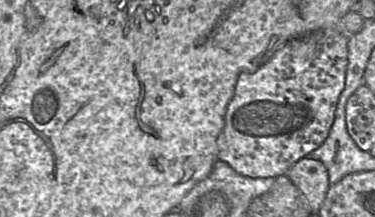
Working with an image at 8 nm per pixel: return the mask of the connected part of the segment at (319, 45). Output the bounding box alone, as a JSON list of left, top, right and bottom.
[217,29,348,177]

